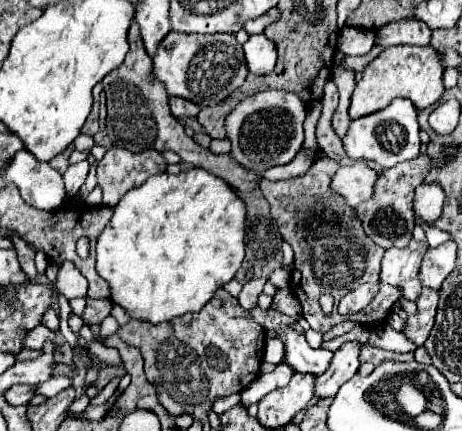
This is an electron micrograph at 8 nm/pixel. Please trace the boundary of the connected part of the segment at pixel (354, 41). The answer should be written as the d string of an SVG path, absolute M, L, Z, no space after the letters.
M344 26L337 42L337 48L345 55L363 56L367 54L375 43L374 30Z

